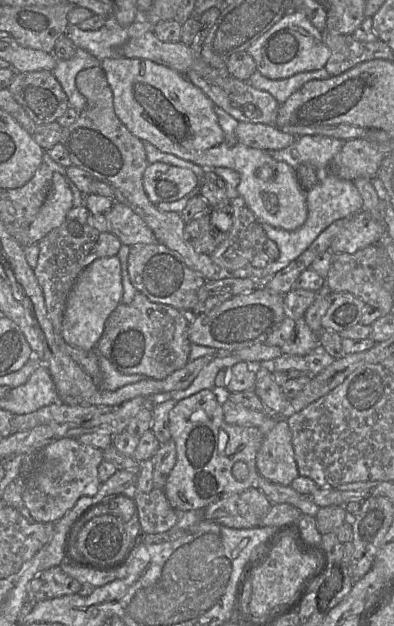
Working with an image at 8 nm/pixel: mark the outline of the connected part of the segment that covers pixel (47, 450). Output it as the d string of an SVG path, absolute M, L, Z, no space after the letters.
M61 438L38 451L37 468L27 479L22 498L35 522L55 523L70 511L82 496L94 496L101 483L98 466L103 451L79 442L76 438Z

